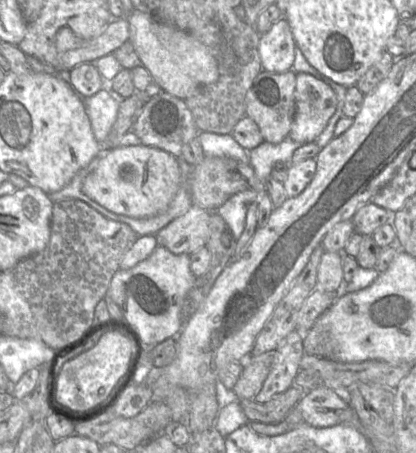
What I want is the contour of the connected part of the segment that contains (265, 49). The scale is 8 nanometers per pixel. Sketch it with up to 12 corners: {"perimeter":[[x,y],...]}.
{"perimeter":[[284,17],[260,34],[262,70],[291,70],[295,41]]}

